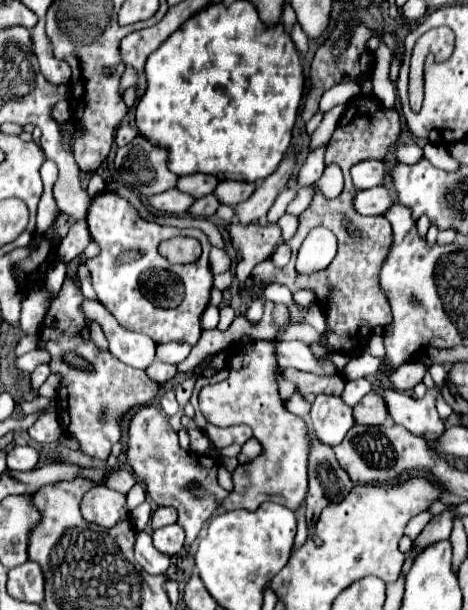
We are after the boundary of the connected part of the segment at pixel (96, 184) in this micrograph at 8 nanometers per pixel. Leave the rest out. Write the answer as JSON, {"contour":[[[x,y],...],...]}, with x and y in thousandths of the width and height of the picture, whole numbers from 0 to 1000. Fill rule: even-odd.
{"contour":[[[205,282],[192,285],[192,297],[186,307],[186,315],[194,323],[205,321],[209,316],[222,313],[226,303],[222,300],[220,290]]]}

